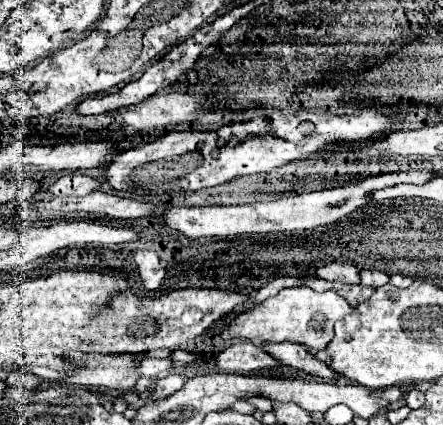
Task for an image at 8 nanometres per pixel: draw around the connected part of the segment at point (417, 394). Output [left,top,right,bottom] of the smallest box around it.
[406,385,424,409]

